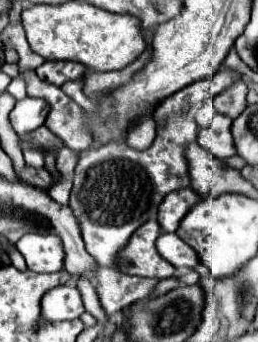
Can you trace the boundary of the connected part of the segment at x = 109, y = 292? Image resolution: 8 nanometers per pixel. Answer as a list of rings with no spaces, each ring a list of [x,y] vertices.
[[[101,266],[95,272],[95,280],[99,282],[97,294],[107,316],[127,308],[127,304],[149,298],[159,282],[151,278],[121,274],[117,270],[113,272],[113,268],[101,268]]]

